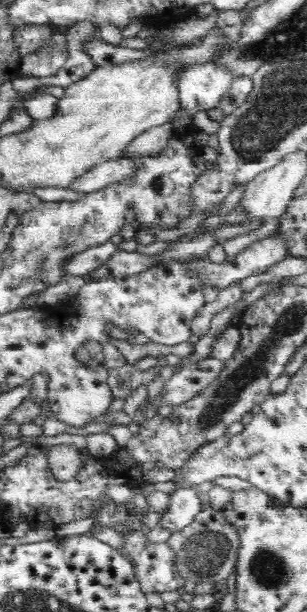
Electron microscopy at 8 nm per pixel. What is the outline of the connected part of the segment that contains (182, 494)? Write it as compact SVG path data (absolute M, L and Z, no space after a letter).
M177 487L170 493L170 504L159 523L161 527L171 532L178 532L195 521L203 509L201 499L195 490L195 488Z

